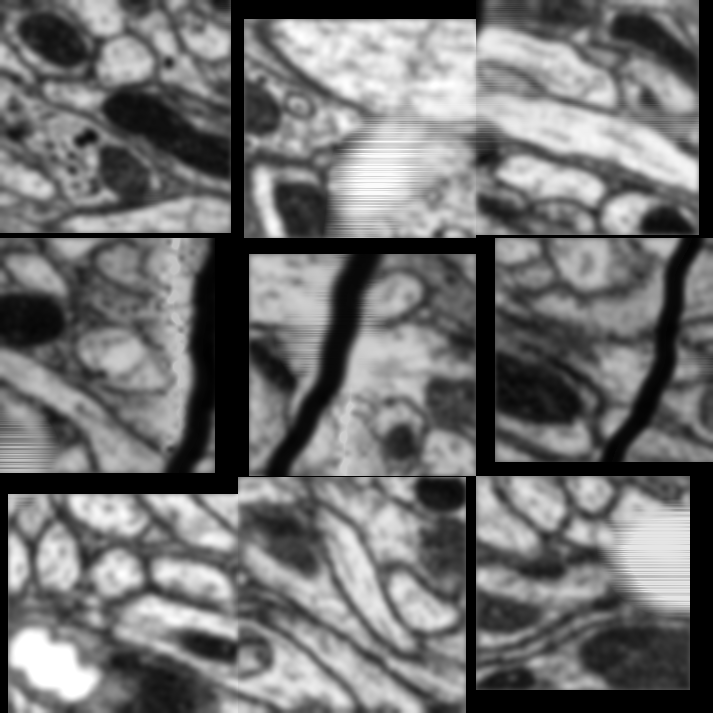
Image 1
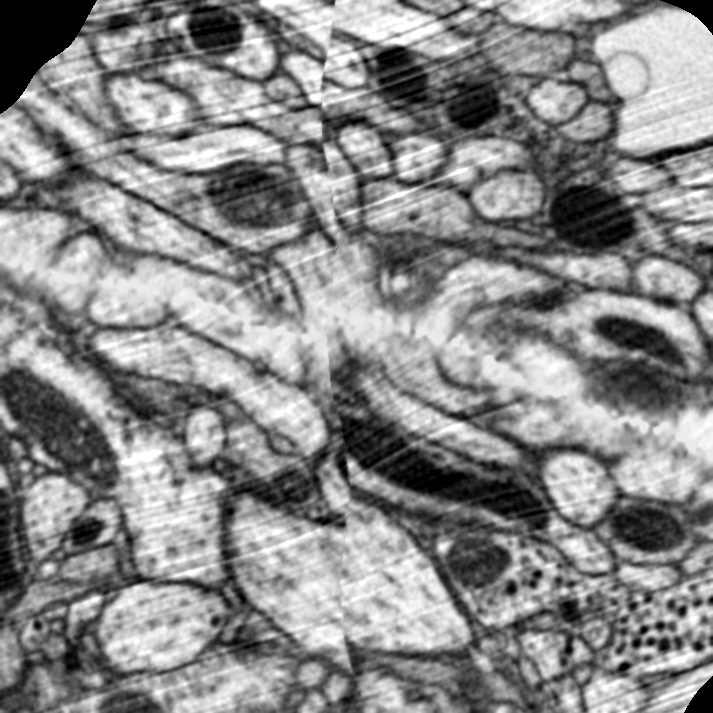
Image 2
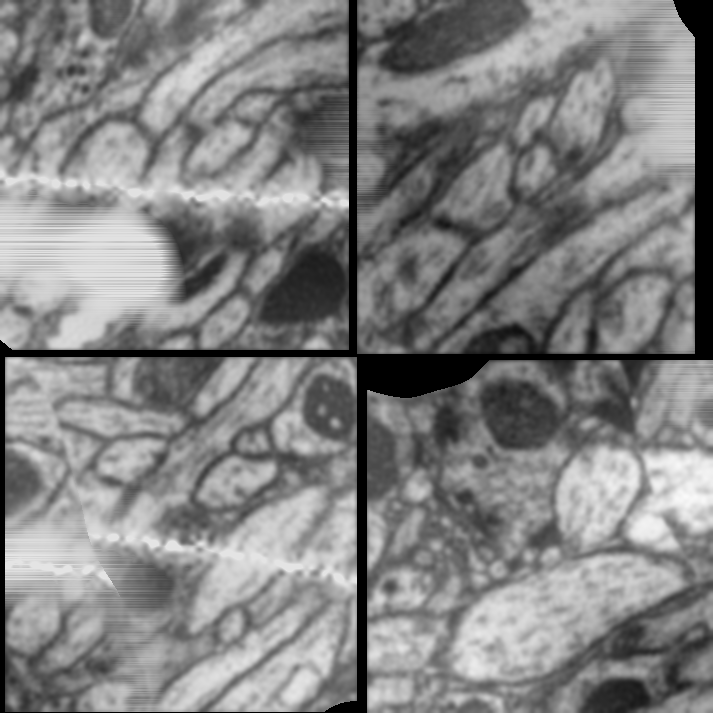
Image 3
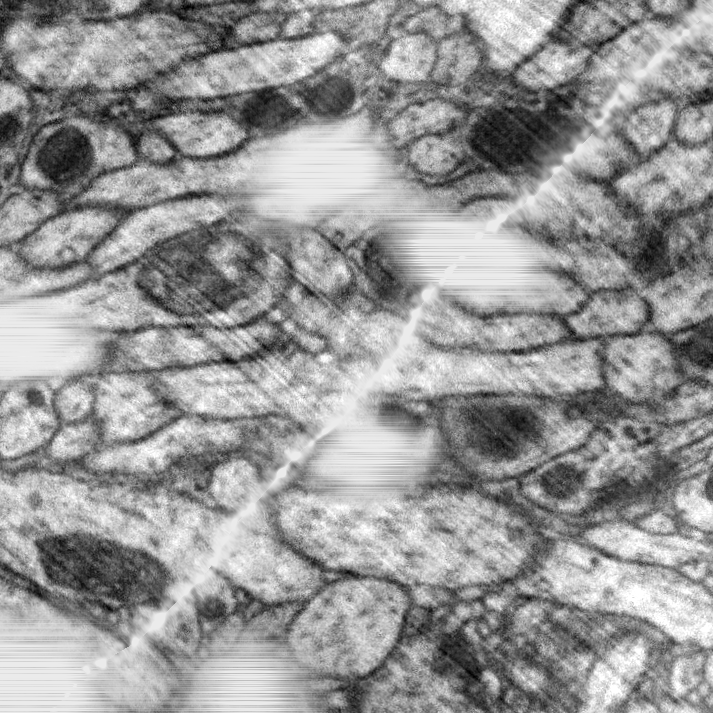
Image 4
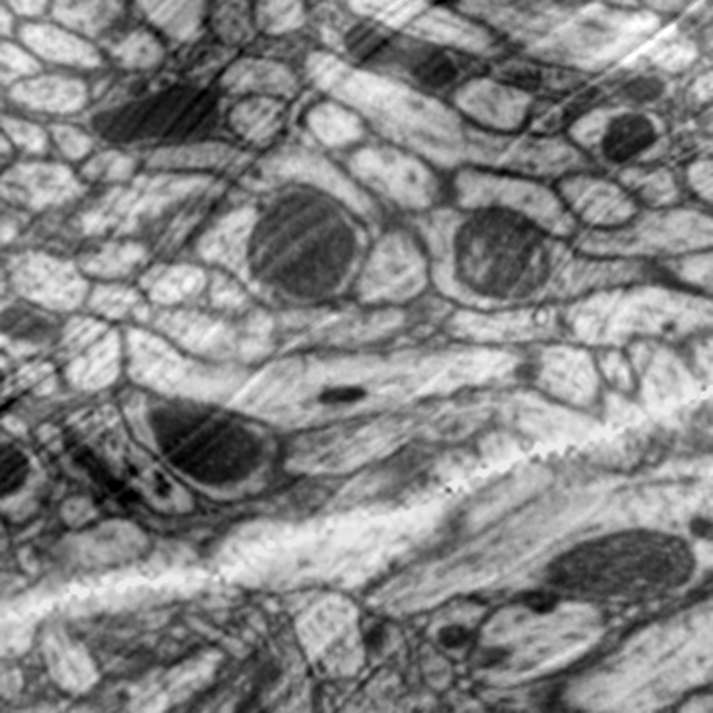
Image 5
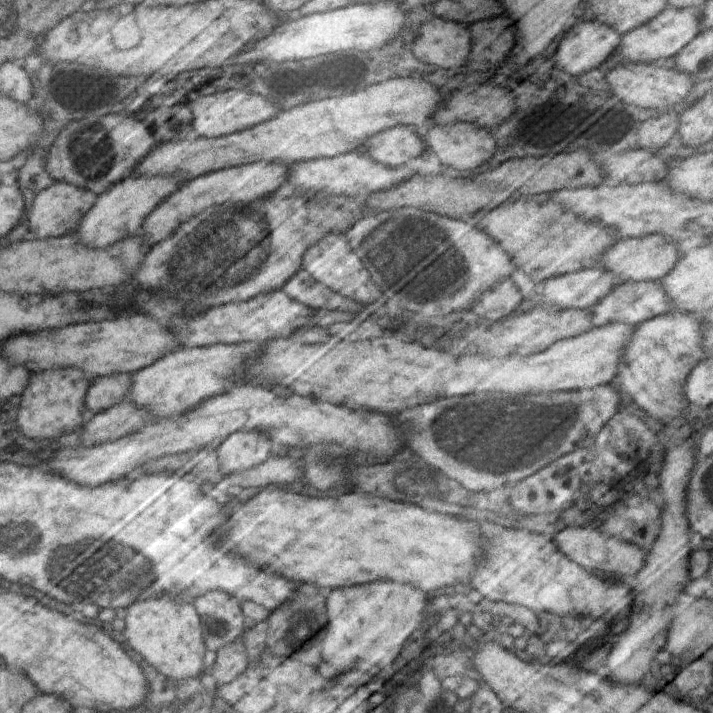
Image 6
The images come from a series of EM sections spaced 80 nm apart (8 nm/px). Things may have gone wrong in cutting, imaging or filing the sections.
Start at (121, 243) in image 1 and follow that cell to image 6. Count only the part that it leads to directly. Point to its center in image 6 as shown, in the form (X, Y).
(493, 40)

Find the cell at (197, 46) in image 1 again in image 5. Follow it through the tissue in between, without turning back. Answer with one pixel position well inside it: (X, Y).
(161, 283)

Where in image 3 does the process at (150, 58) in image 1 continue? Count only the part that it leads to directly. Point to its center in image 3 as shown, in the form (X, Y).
(107, 163)

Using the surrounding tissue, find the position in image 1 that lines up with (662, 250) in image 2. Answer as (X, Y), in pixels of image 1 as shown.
(210, 553)

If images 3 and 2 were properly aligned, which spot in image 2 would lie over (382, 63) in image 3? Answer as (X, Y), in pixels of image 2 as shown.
(106, 471)

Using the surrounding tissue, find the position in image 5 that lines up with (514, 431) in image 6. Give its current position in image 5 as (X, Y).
(192, 441)

